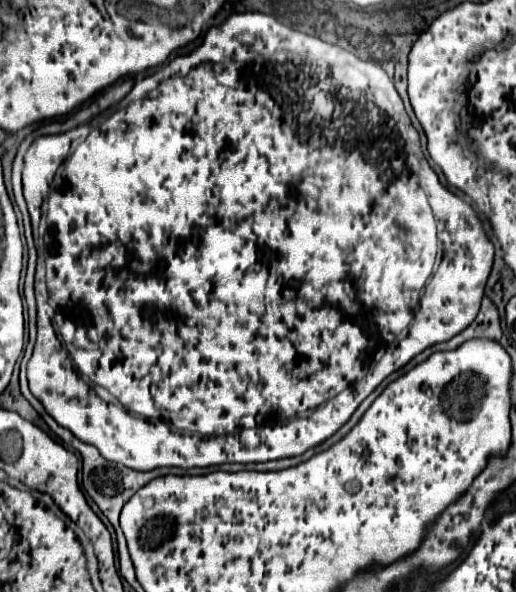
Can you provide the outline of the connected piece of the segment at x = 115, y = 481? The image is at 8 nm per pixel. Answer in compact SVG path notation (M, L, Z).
M49 419L49 423L51 423L53 431L63 439L63 443L67 443L67 445L73 447L75 451L79 451L79 455L81 455L81 459L83 459L83 489L85 489L87 495L97 503L97 507L101 509L101 513L109 519L109 523L113 525L113 529L115 529L117 535L121 535L121 529L119 529L119 513L121 513L123 505L131 499L131 495L135 495L135 493L137 493L145 483L149 483L151 479L179 471L179 469L171 469L171 467L159 467L159 469L153 469L153 471L145 471L145 473L143 473L143 471L133 471L133 469L129 469L129 467L125 467L125 465L121 465L121 463L111 463L111 461L107 461L105 457L101 457L101 453L99 453L93 445L87 445L87 443L75 439L67 429L59 427L59 425L53 423L51 419Z

